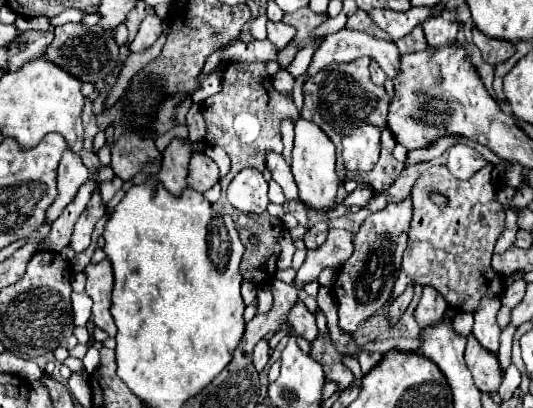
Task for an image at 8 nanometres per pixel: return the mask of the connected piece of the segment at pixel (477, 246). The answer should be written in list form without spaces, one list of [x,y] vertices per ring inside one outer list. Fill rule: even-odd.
[[[492,164],[478,170],[470,180],[458,182],[446,166],[430,166],[420,174],[412,188],[414,218],[410,226],[408,250],[400,266],[400,278],[390,302],[408,286],[434,286],[450,308],[456,312],[474,314],[482,296],[500,298],[504,294],[504,278],[490,266],[490,254],[500,234],[504,232],[504,206],[496,200],[498,188],[492,178]],[[432,194],[446,198],[444,206],[432,200]]]

